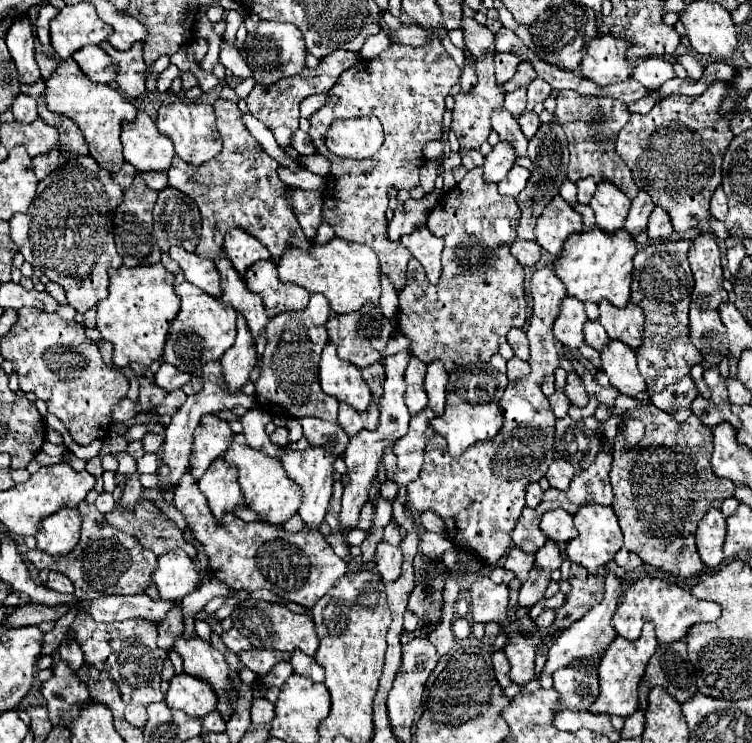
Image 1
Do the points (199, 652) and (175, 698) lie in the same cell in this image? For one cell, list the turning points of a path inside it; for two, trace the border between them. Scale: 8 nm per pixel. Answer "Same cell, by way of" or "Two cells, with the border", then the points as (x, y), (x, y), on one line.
Two cells, with the border (184, 672), (198, 679), (203, 679), (206, 683), (210, 684), (212, 691), (214, 691), (218, 698), (216, 710)

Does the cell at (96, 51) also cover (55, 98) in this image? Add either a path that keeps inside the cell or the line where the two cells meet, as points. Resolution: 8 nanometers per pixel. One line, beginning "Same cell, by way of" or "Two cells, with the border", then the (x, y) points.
Two cells, with the border (72, 58), (74, 59), (74, 61), (76, 61), (76, 63), (78, 63), (80, 69), (82, 69), (82, 71), (93, 82), (114, 85)

